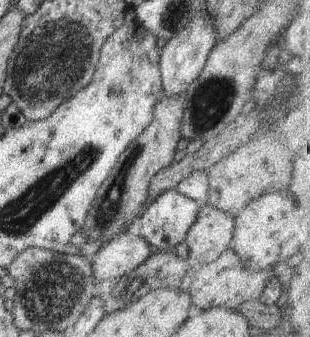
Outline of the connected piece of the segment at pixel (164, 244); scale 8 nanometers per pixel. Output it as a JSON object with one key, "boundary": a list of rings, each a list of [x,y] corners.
{"boundary":[[[171,189],[146,206],[135,230],[158,250],[174,251],[178,244],[185,242],[199,208],[194,200]]]}

